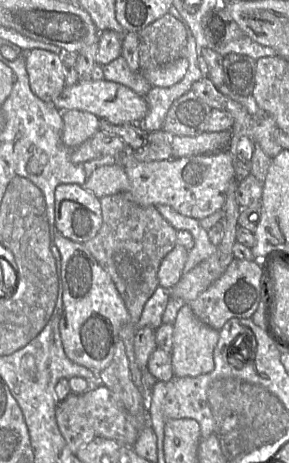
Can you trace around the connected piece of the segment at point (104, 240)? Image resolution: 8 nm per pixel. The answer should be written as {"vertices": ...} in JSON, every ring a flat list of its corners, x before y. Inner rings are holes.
{"vertices":[[117,193,100,198,102,225,96,236,84,243,98,264,110,275,130,320,119,337,123,340,134,384,143,388,142,370,134,351,136,325,144,306,159,286,158,269,164,257,177,245,177,230,159,213,155,206,137,204,129,193]]}

